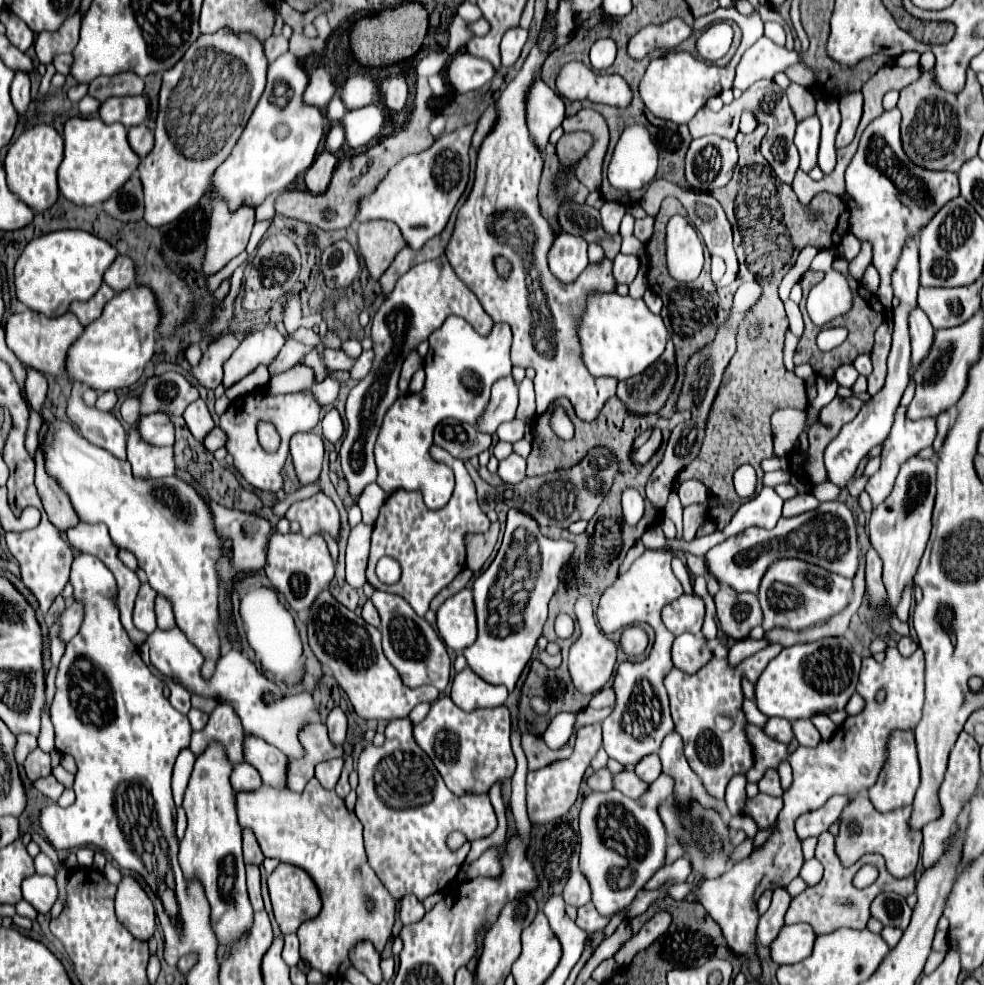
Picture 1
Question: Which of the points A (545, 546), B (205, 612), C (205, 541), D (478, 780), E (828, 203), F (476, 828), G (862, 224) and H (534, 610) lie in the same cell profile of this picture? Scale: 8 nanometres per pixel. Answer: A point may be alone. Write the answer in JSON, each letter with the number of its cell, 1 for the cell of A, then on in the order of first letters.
{"A":1,"B":2,"C":2,"D":3,"E":4,"F":5,"G":6,"H":1}

